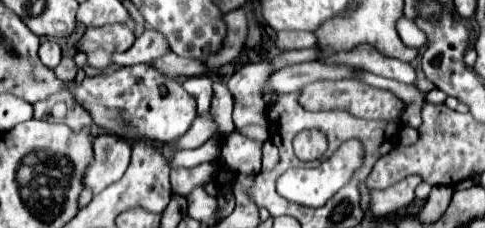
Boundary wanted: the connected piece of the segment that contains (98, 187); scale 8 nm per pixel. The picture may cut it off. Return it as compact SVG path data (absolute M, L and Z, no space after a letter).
M98 135L94 139L94 165L86 171L84 185L100 193L106 185L118 181L130 163L130 143L116 135Z

